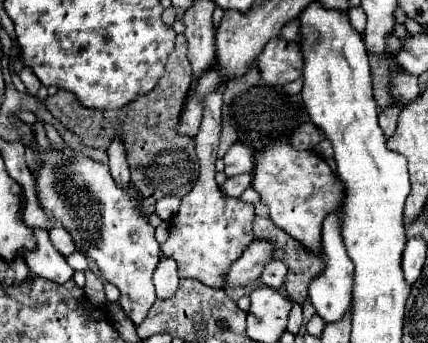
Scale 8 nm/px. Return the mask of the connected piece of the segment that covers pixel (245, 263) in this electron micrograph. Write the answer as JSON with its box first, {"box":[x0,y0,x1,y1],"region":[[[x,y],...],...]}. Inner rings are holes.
{"box":[224,239,272,287],"region":[[[254,239],[244,251],[244,255],[234,261],[230,271],[224,275],[224,287],[246,287],[254,283],[260,277],[264,265],[272,259],[270,251],[270,243]]]}

